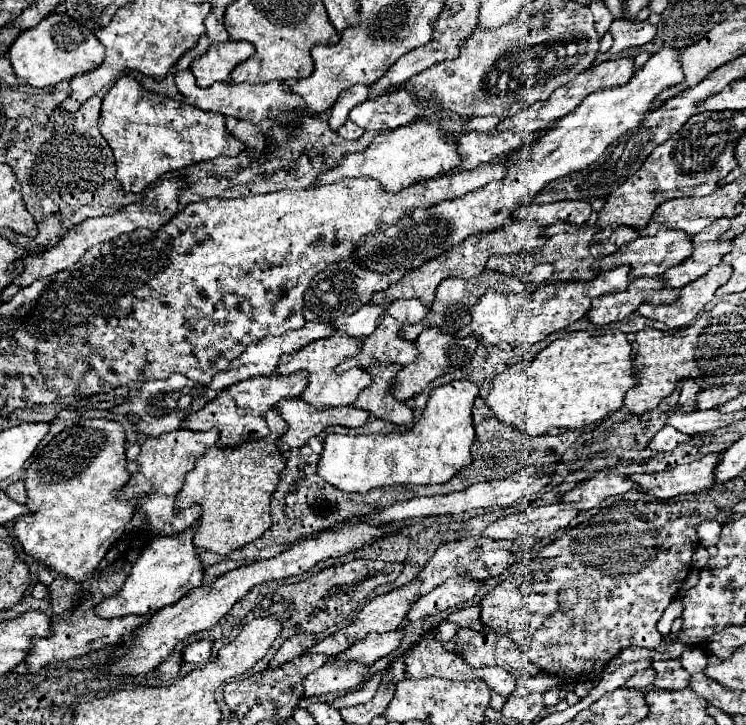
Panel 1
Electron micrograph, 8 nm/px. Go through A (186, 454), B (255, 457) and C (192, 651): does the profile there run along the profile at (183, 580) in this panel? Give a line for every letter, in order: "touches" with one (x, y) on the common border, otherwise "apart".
A: touches (175, 534)
B: touches (192, 539)
C: apart

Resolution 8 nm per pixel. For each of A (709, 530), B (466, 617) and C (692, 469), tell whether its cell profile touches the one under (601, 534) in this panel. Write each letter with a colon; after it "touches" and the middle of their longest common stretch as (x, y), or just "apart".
A: touches (697, 528)
B: touches (479, 616)
C: touches (668, 500)

